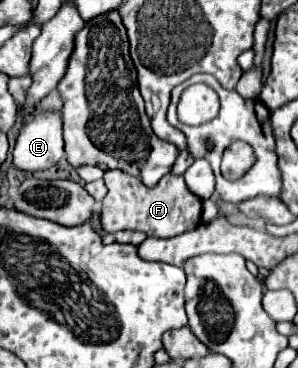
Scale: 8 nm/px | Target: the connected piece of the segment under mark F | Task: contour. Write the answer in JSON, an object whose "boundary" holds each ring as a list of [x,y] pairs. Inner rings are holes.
{"boundary":[[[120,170],[104,172],[104,184],[108,188],[106,198],[102,200],[100,220],[104,232],[118,230],[140,230],[148,236],[156,238],[172,238],[186,230],[192,230],[200,224],[200,198],[194,198],[190,190],[186,190],[184,178],[166,174],[154,188],[142,186],[138,178],[128,178],[128,174]]]}

